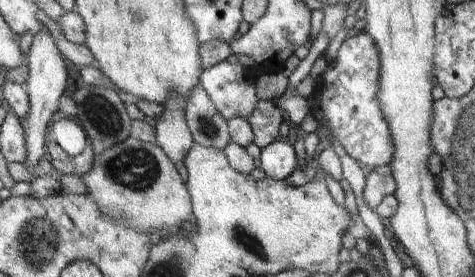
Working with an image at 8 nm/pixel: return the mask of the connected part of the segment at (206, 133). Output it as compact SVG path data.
M200 83L191 90L186 101L184 112L194 141L223 152L230 143L228 125Z

